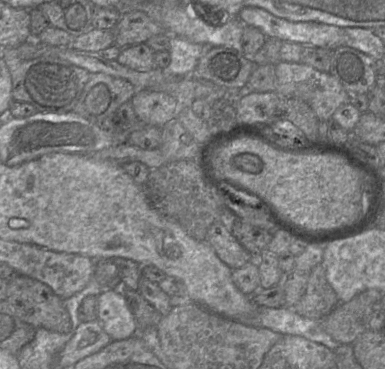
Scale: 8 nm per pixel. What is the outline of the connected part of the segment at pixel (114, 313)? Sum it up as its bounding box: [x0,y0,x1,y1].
[97,288,138,341]

